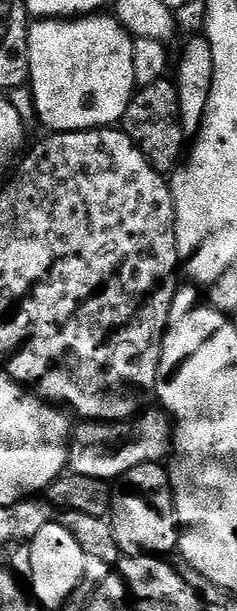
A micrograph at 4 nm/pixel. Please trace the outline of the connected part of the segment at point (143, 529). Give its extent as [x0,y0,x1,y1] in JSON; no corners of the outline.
[109,463,177,556]

